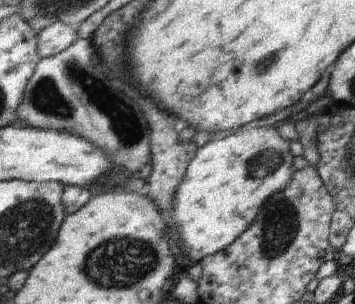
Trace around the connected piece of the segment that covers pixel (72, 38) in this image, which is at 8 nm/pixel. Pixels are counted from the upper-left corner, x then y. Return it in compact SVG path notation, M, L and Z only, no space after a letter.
M55 22L53 26L38 34L38 52L41 59L58 56L68 50L79 38L76 28L63 22Z

